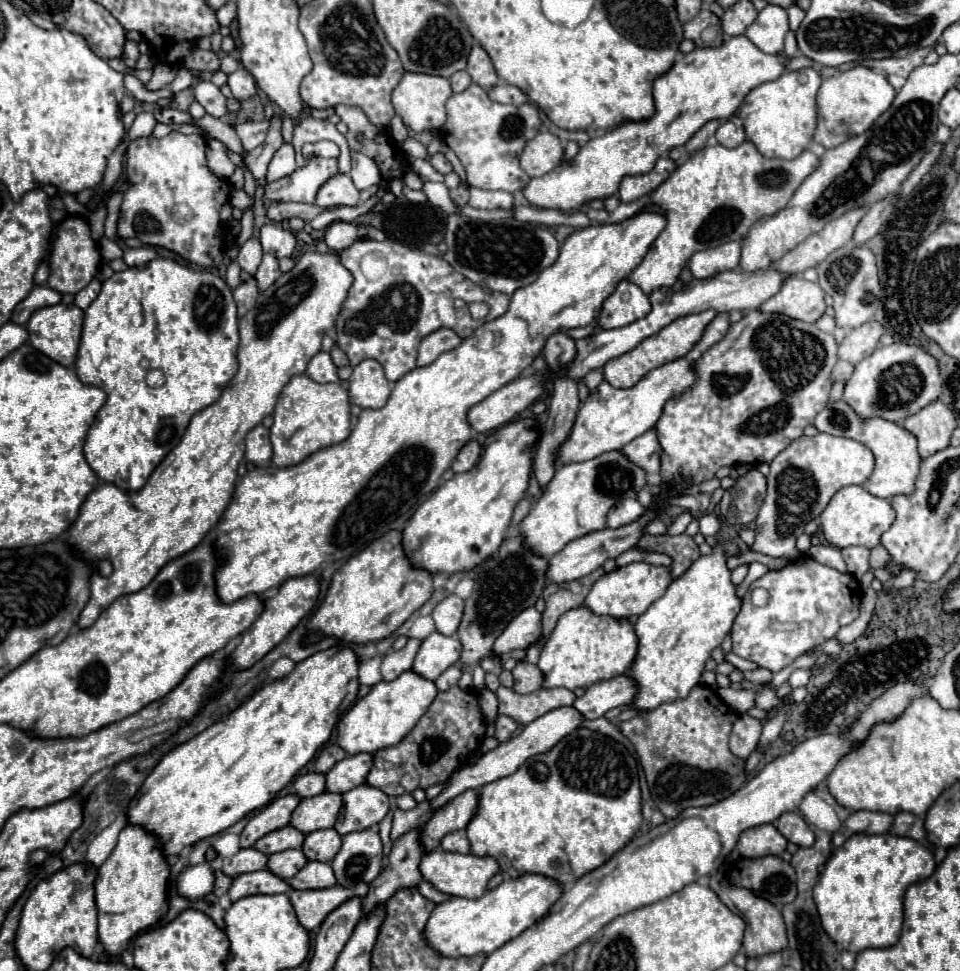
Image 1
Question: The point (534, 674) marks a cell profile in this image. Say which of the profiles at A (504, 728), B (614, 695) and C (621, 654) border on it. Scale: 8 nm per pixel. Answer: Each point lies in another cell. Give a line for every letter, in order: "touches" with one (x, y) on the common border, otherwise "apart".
A: apart
B: apart
C: touches (541, 672)

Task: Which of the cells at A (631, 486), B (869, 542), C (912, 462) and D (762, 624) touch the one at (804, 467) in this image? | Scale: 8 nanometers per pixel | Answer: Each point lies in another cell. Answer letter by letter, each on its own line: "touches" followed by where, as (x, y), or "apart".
A: apart
B: touches (835, 493)
C: touches (859, 442)
D: touches (795, 558)

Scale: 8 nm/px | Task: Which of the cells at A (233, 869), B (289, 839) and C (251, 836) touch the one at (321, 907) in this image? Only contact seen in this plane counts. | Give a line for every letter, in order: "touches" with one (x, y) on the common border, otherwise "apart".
A: apart
B: apart
C: apart

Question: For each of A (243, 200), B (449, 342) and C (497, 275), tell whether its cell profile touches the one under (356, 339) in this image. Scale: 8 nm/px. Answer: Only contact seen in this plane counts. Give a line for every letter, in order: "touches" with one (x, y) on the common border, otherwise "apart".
A: apart
B: touches (433, 332)
C: touches (471, 280)

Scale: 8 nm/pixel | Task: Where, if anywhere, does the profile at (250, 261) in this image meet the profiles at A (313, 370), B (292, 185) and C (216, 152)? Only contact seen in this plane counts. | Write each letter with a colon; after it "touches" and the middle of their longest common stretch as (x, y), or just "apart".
A: apart
B: apart
C: apart

